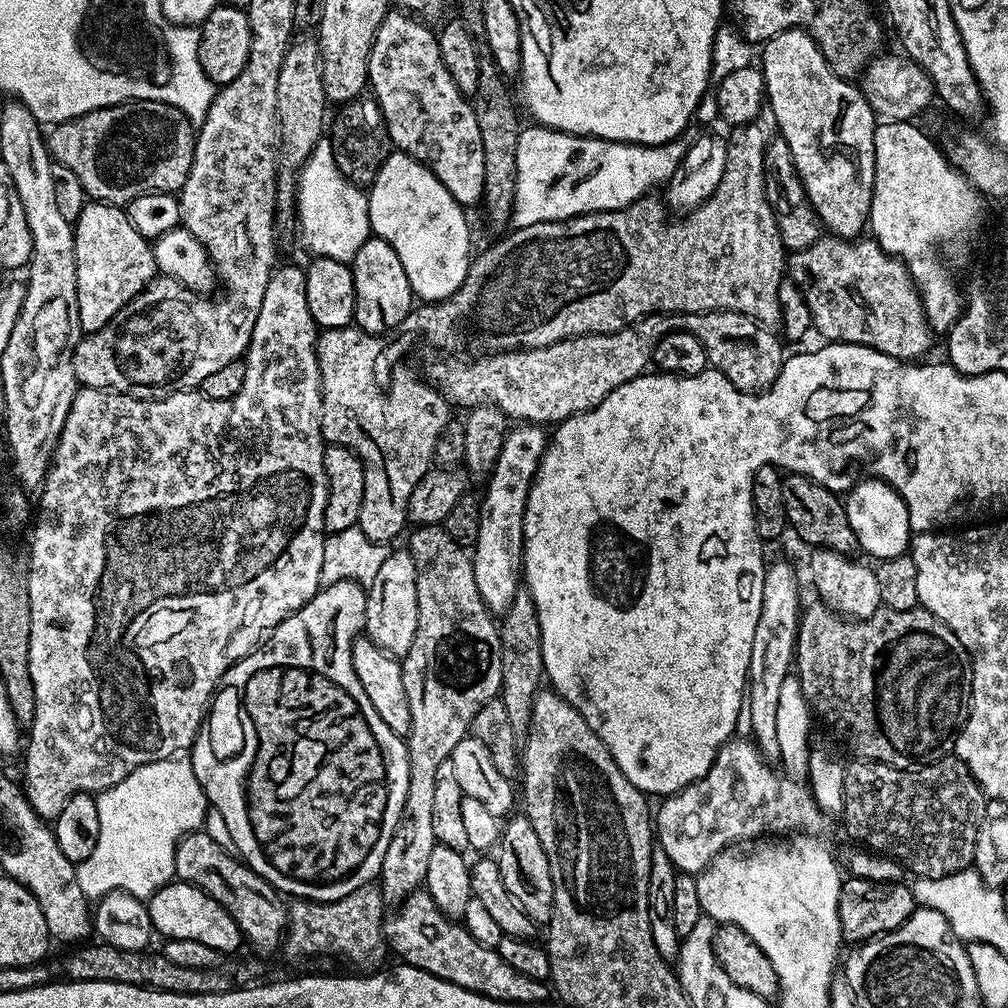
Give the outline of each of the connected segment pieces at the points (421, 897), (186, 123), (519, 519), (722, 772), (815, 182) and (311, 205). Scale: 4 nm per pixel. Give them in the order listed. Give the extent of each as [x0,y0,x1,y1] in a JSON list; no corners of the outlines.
[[384,891,553,1006],[47,100,196,206],[471,422,550,617],[654,738,826,874],[758,28,878,238],[295,138,372,262]]

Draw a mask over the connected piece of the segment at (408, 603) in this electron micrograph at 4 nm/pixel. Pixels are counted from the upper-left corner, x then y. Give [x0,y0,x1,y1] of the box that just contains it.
[364,548,418,660]

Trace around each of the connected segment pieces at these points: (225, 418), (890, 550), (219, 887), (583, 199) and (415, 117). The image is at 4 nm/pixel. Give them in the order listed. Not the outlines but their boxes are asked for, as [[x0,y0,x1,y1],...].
[[22,264,328,818],[844,478,910,561],[176,831,288,952],[510,127,689,228],[368,10,486,206]]

